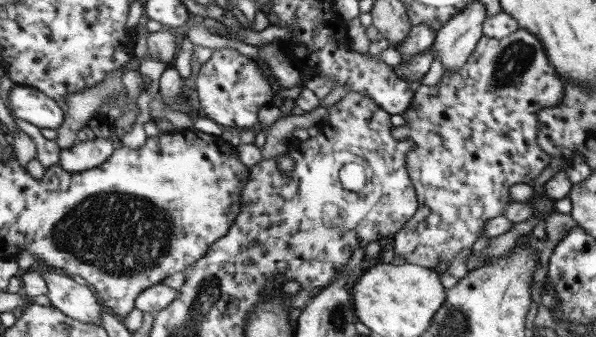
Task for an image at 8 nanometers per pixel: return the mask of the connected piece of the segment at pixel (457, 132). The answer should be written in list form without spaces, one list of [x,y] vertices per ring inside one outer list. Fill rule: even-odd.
[[[518,27],[514,33],[499,40],[482,36],[477,41],[473,52],[467,56],[465,63],[461,64],[461,67],[455,68],[455,70],[445,70],[441,79],[435,85],[419,86],[415,94],[414,107],[410,108],[405,115],[407,123],[400,127],[393,126],[393,137],[397,141],[405,141],[407,137],[410,137],[415,143],[415,147],[407,152],[407,169],[409,169],[410,179],[414,183],[419,199],[417,213],[403,226],[401,231],[397,232],[397,235],[393,236],[394,256],[403,255],[406,258],[405,263],[421,265],[432,270],[437,261],[450,263],[455,253],[459,253],[461,249],[469,249],[473,245],[473,241],[477,239],[477,233],[481,233],[483,228],[486,227],[487,220],[491,219],[491,217],[503,215],[504,206],[511,201],[508,192],[509,187],[515,184],[529,185],[538,177],[541,170],[547,167],[551,157],[537,144],[537,113],[539,109],[559,105],[559,101],[563,99],[563,86],[561,86],[561,82],[559,82],[559,78],[555,76],[555,73],[556,71],[549,65],[539,41],[531,36],[531,33]]]

